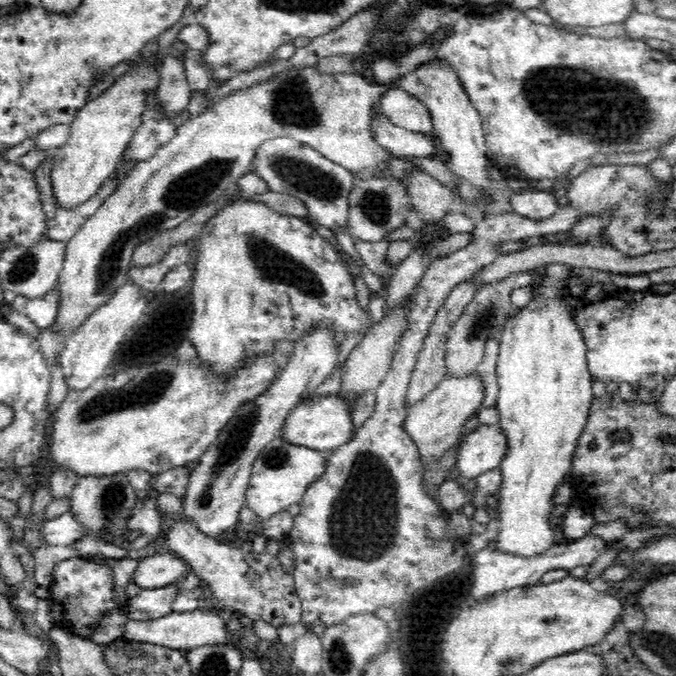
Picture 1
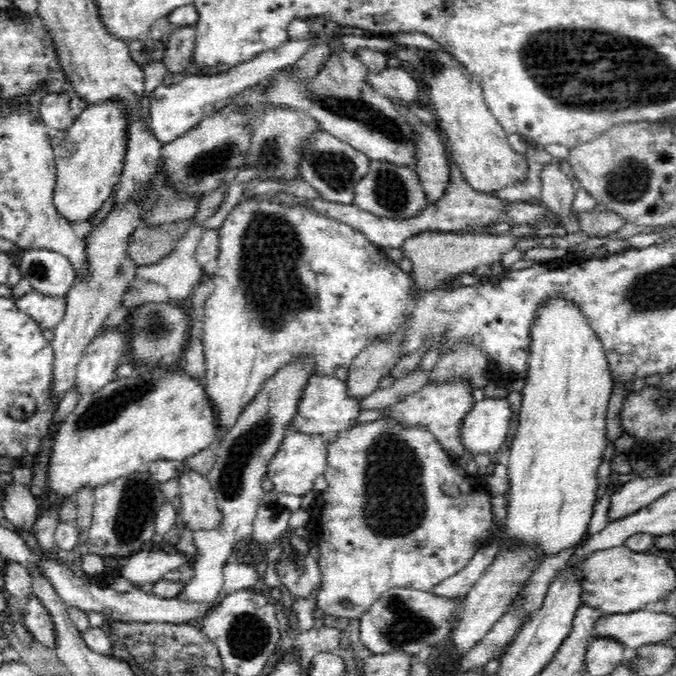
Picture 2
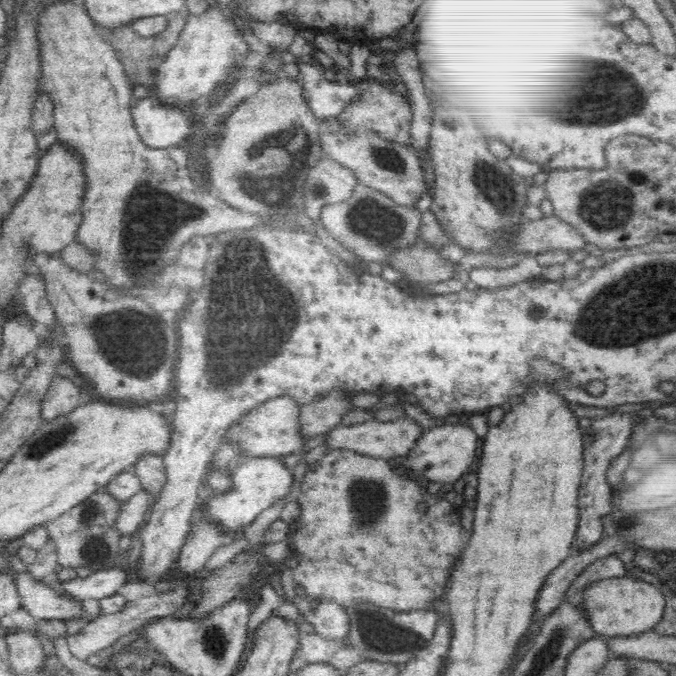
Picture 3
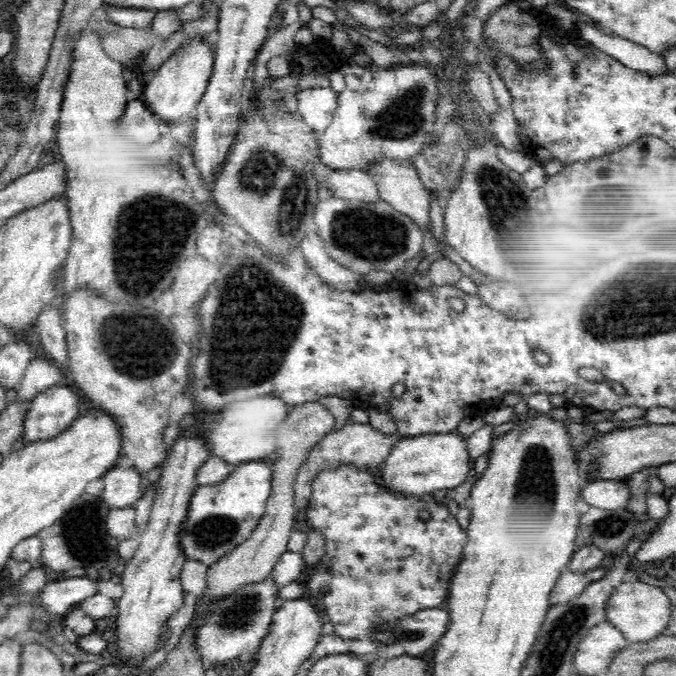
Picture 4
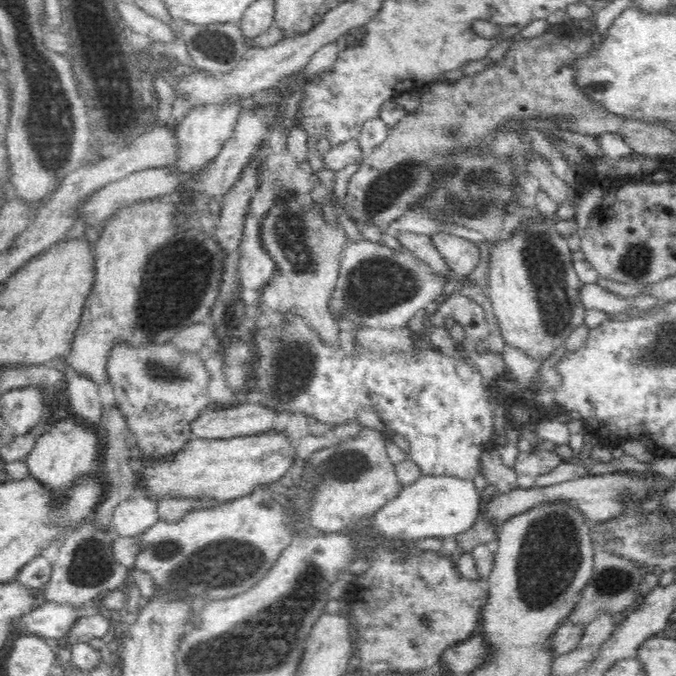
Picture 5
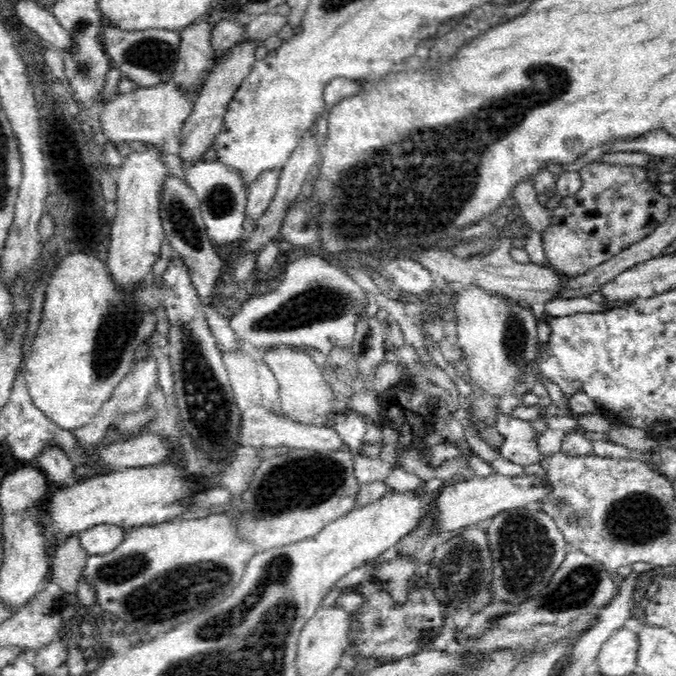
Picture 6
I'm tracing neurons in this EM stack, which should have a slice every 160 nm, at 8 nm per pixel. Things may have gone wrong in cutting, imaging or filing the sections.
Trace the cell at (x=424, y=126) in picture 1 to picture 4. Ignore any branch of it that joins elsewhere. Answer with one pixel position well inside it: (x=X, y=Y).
(x=317, y=106)

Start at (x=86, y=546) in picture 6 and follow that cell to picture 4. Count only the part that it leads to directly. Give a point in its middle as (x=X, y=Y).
(x=121, y=489)

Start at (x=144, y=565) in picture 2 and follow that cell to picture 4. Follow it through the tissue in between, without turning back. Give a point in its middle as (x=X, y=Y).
(x=57, y=598)

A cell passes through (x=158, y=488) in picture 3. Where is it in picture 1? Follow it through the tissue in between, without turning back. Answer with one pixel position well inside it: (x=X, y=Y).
(x=254, y=584)

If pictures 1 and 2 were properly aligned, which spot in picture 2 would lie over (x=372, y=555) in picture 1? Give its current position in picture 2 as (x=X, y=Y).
(x=399, y=529)

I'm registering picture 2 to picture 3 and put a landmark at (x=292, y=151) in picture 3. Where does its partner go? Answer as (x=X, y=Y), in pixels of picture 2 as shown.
(x=314, y=134)

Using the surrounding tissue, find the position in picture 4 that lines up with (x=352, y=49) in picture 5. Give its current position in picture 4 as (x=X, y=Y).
(x=311, y=16)

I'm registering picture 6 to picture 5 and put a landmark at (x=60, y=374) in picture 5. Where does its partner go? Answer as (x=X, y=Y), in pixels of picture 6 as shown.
(x=20, y=406)

